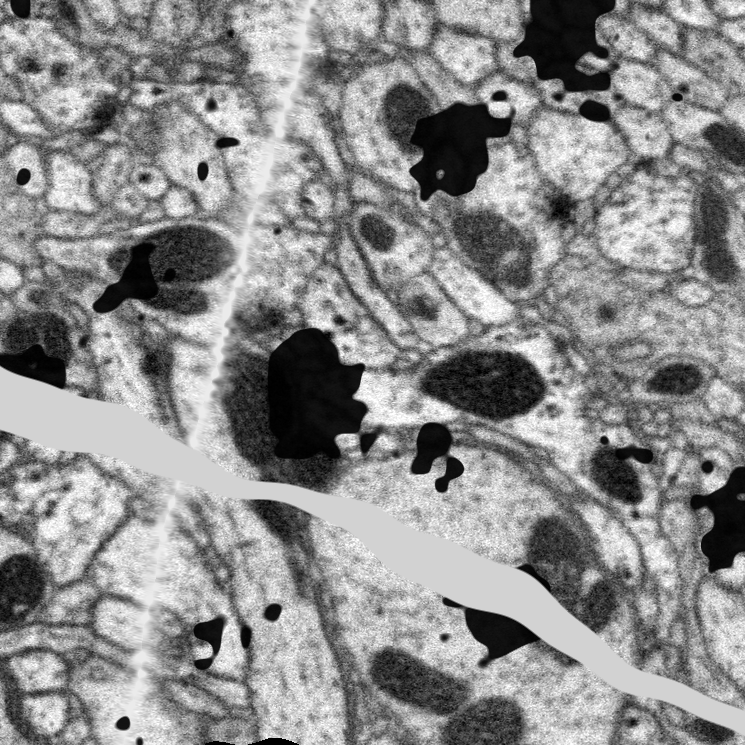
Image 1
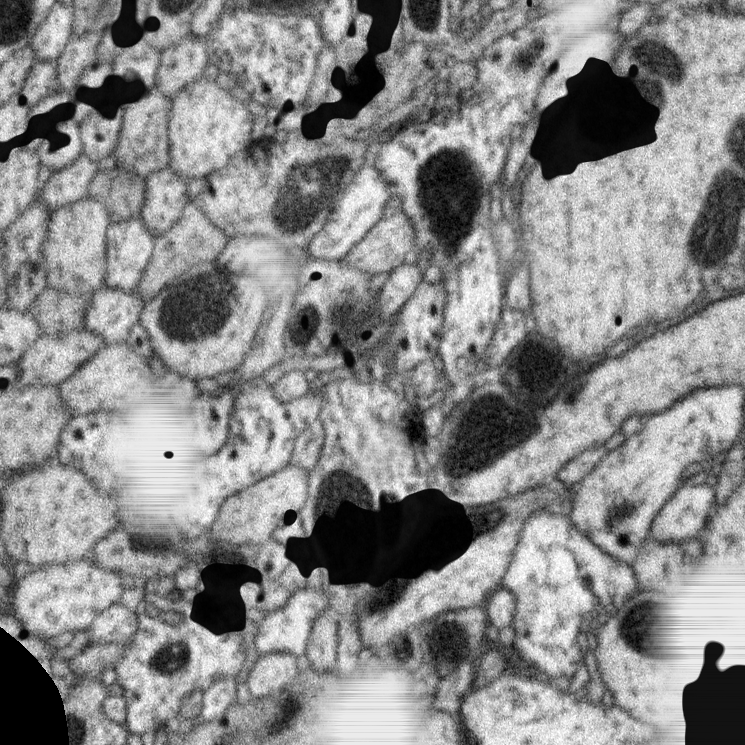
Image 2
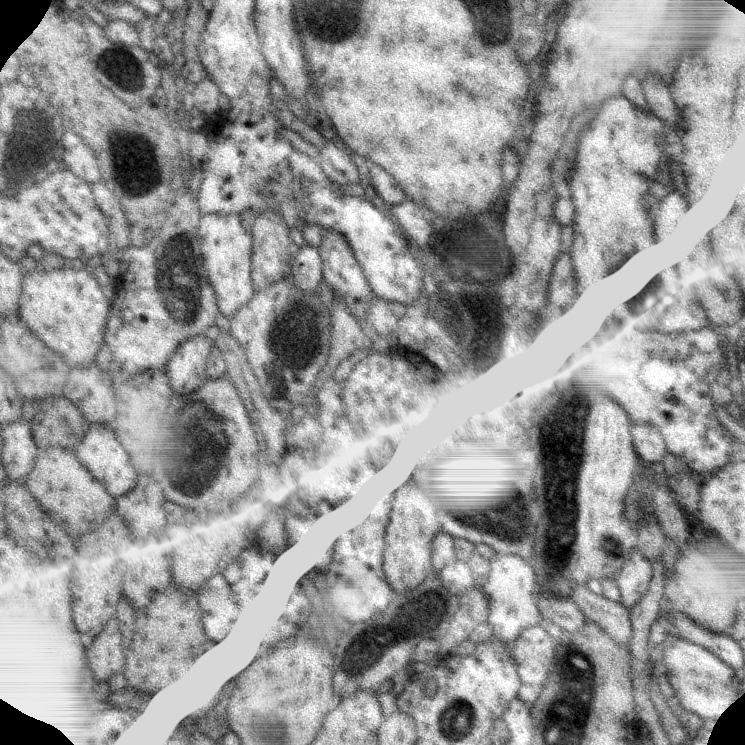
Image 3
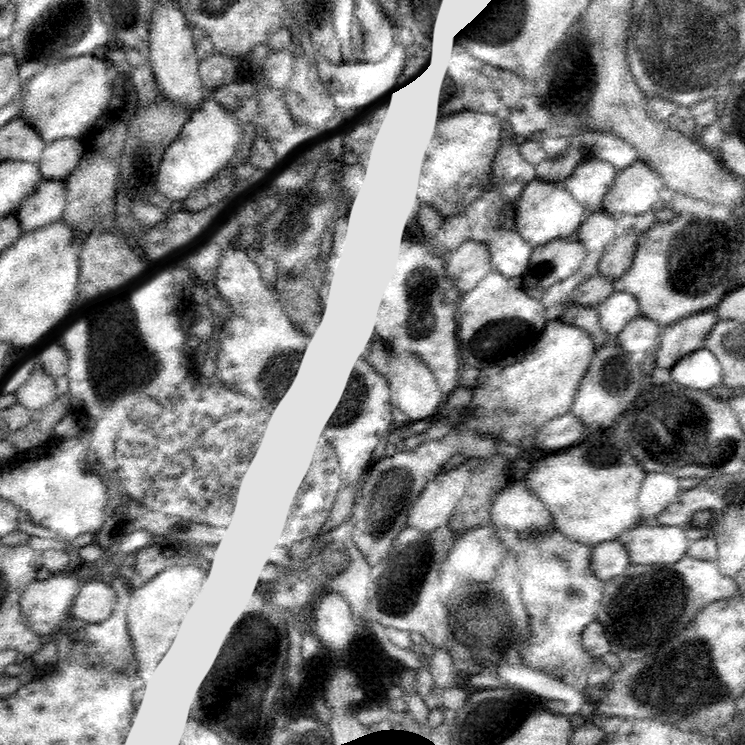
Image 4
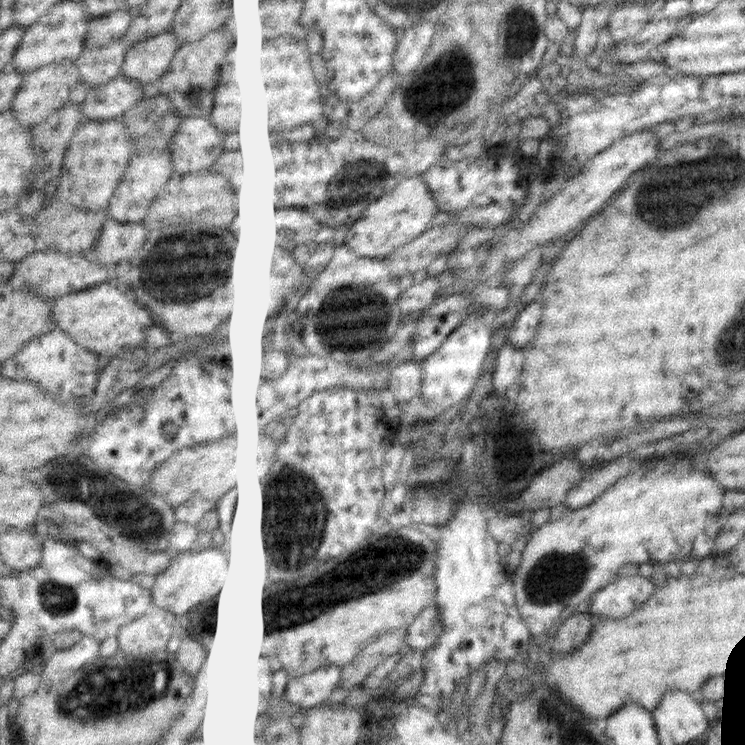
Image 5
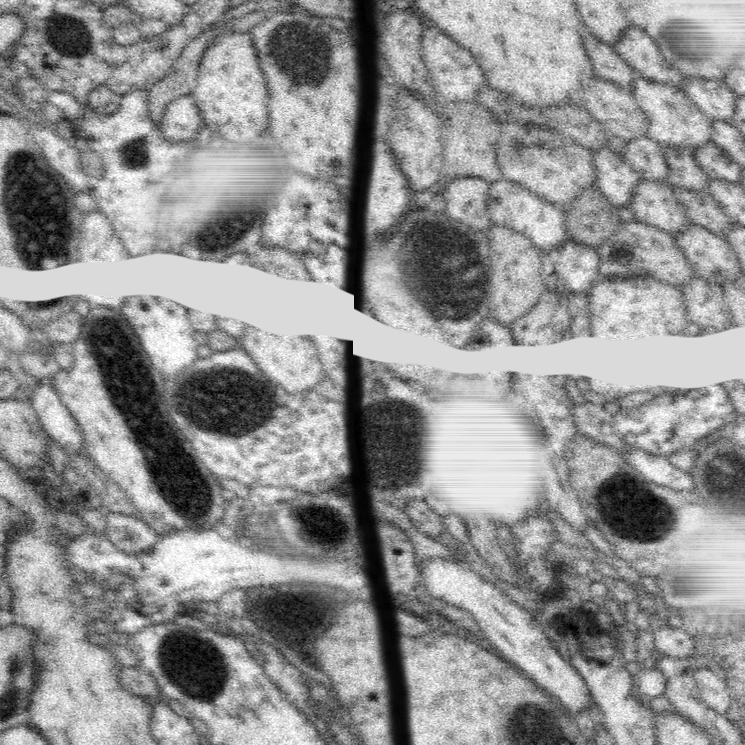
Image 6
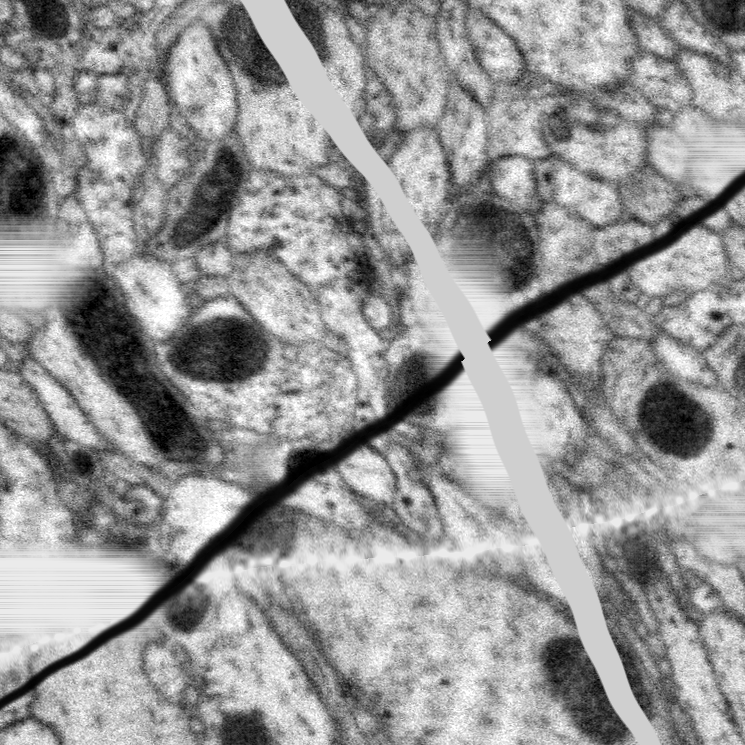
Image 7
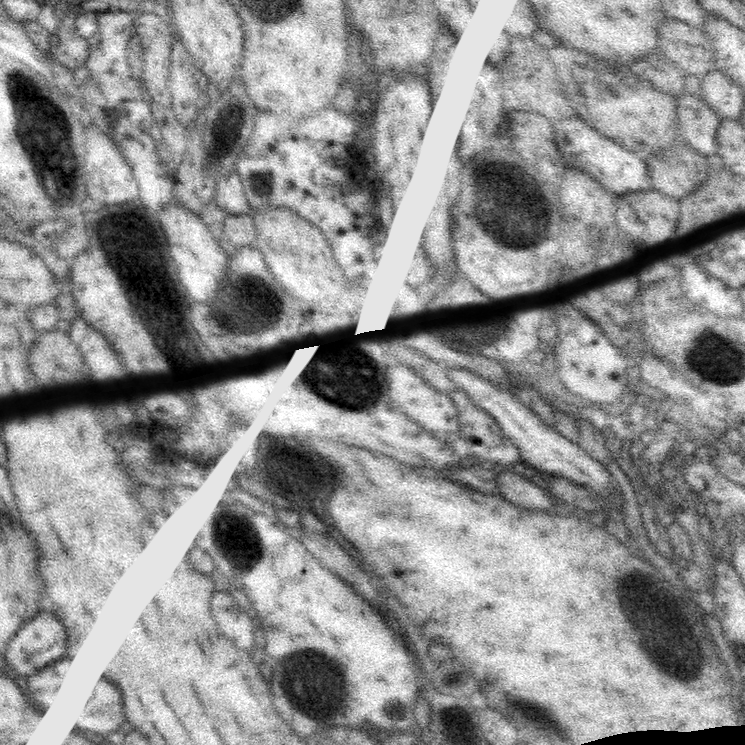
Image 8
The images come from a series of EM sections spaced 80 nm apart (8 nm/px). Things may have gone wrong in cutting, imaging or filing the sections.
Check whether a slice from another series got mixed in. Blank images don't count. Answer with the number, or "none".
4

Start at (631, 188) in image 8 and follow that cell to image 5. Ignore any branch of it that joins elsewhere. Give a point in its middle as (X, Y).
(147, 172)

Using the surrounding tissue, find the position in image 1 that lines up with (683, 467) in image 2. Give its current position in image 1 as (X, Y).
(176, 618)

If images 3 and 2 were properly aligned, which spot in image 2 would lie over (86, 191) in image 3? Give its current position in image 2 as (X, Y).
(313, 57)

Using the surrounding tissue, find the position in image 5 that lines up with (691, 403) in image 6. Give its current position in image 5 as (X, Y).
(333, 23)

